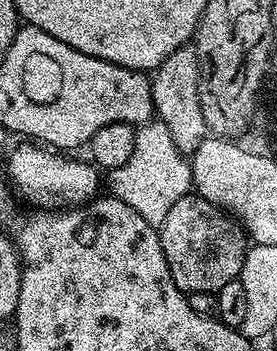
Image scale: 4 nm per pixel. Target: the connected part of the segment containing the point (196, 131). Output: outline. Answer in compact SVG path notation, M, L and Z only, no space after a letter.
M186 45L175 49L175 53L171 53L171 57L167 57L167 61L163 61L157 66L156 71L151 75L151 97L156 118L167 125L171 141L175 143L182 156L192 156L193 151L199 149L199 145L207 137L207 128L201 109L201 66L197 60L196 46Z

